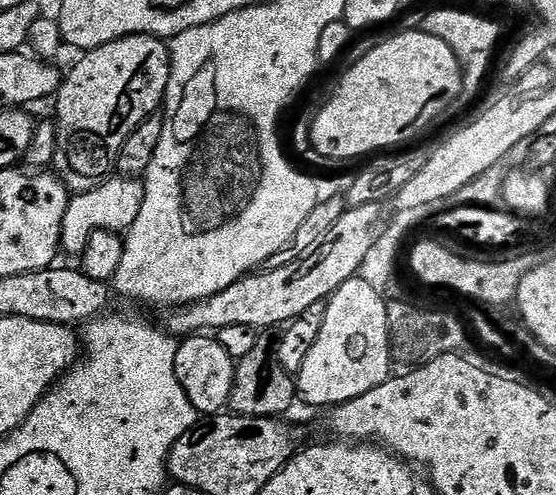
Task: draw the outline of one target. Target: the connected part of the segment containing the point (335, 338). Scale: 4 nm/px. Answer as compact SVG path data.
M360 276L347 280L347 284L340 286L328 298L325 302L323 329L315 339L307 360L303 360L303 368L295 376L300 401L305 401L309 406L325 406L324 408L341 406L363 396L363 392L371 392L371 388L389 379L391 359L386 303L386 295Z

